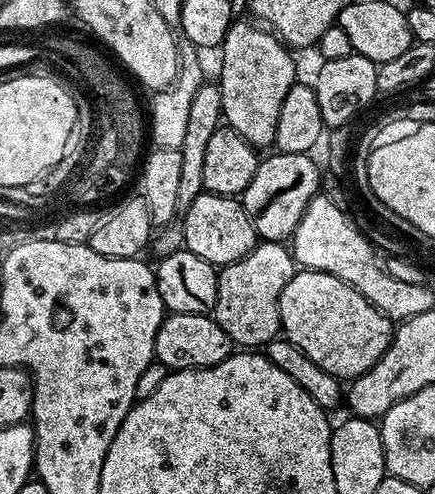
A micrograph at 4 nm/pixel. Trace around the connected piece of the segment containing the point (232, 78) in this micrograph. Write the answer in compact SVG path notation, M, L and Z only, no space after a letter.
M235 20L228 28L220 47L222 67L218 70L216 85L220 92L222 117L225 125L244 136L255 148L274 146L276 120L280 120L280 108L284 96L296 85L298 70L285 42L265 25L257 21Z

